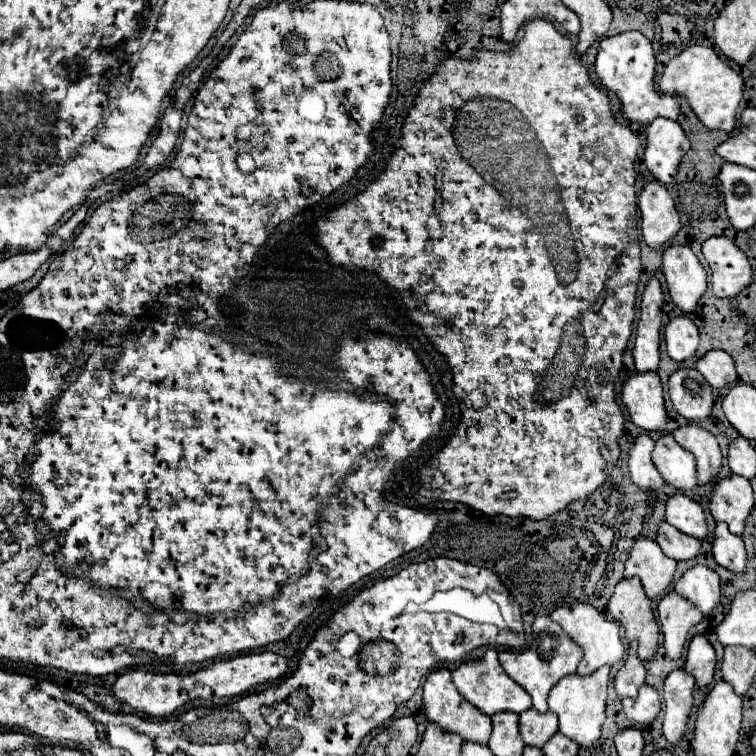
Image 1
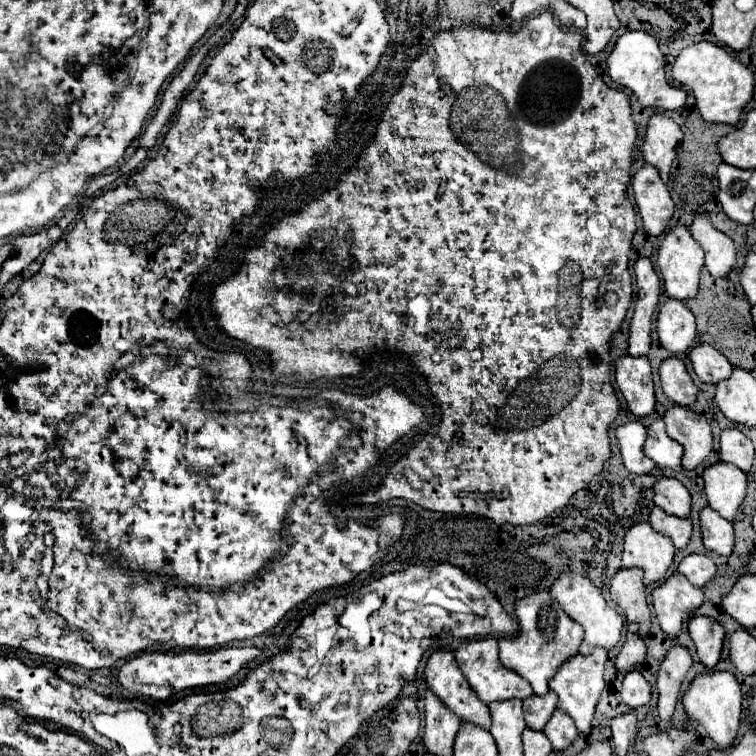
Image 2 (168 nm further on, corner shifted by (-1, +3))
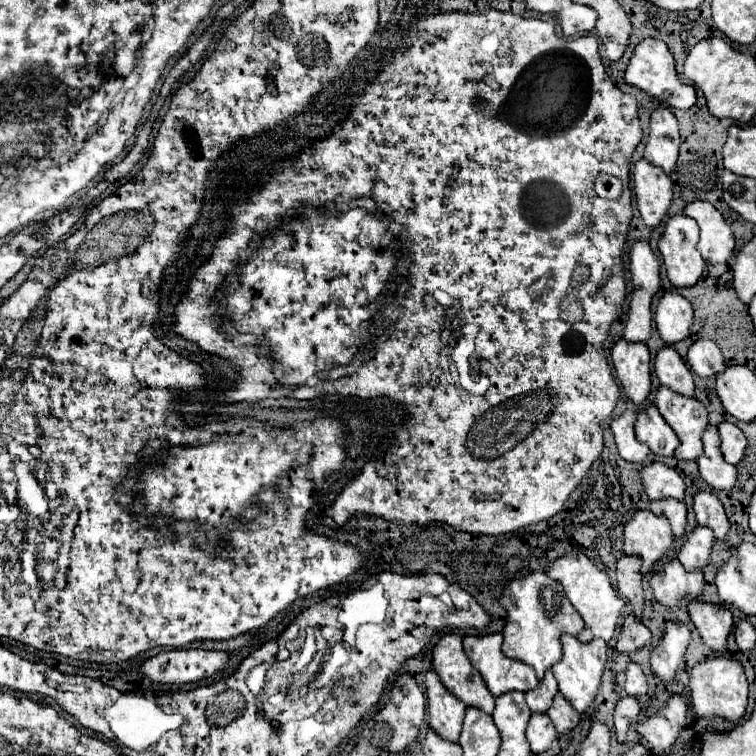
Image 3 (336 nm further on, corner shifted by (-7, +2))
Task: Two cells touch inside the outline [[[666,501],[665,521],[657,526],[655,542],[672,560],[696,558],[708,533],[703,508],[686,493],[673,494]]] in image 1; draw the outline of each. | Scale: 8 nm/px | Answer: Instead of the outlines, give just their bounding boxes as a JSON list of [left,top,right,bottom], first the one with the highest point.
[[665,493,707,541],[655,521,702,562]]

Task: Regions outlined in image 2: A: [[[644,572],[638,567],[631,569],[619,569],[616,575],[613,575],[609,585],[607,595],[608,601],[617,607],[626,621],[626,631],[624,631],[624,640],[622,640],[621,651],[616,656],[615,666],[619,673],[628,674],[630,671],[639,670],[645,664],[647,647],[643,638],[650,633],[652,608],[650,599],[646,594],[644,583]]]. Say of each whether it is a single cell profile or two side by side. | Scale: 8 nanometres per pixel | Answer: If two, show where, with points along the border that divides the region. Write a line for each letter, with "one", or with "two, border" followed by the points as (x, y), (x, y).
A: two, border (626, 624), (630, 622), (636, 623), (638, 625), (638, 633), (642, 638)

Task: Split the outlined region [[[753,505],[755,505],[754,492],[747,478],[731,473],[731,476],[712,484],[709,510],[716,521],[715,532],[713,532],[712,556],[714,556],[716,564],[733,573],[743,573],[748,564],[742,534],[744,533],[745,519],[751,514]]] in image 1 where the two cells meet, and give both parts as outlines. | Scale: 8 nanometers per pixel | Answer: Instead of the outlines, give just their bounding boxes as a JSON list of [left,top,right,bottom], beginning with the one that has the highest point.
[[709,473,754,536],[712,522,748,573]]

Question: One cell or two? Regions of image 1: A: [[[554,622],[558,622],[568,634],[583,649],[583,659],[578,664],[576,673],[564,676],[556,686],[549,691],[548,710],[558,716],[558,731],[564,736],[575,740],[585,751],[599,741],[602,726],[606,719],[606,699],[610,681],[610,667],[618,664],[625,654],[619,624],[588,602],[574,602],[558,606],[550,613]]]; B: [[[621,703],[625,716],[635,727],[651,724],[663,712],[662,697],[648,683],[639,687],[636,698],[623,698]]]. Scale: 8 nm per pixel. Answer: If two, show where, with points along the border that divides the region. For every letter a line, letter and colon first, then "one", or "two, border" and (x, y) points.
A: two, border (609, 667), (604, 664), (586, 675), (576, 673)
B: one

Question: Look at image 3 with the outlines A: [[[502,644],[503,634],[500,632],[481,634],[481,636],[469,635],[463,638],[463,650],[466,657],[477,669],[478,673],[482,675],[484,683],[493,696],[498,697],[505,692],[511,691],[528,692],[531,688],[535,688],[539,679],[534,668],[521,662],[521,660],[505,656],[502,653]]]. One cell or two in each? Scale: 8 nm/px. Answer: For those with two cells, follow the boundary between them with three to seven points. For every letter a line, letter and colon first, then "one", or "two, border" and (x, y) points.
A: one

